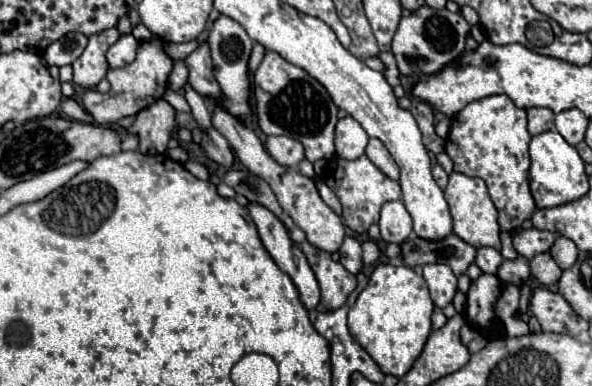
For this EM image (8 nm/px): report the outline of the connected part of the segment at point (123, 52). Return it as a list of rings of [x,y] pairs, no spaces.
[[[121,35],[121,37],[117,39],[117,43],[113,43],[113,45],[109,47],[109,51],[107,51],[109,67],[111,67],[111,69],[117,69],[117,67],[129,65],[129,63],[135,59],[137,47],[139,47],[139,43],[135,41],[133,35]]]

